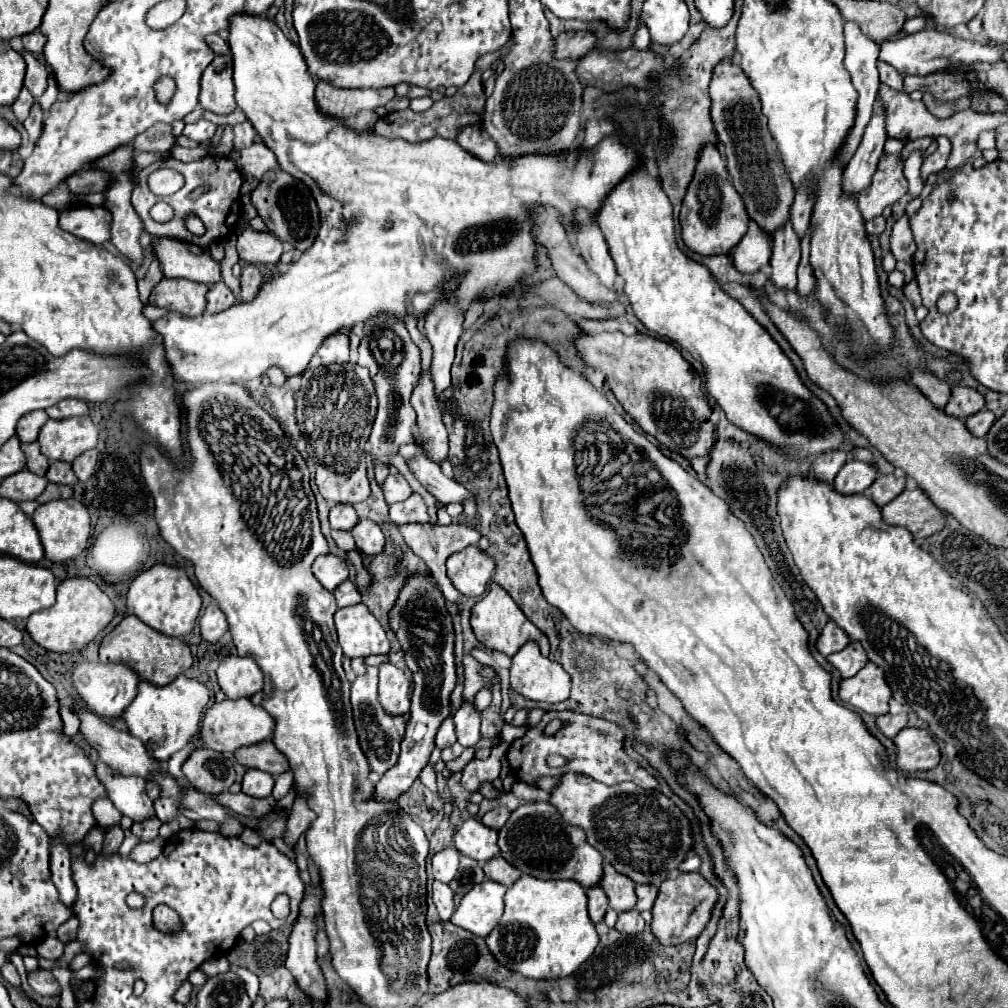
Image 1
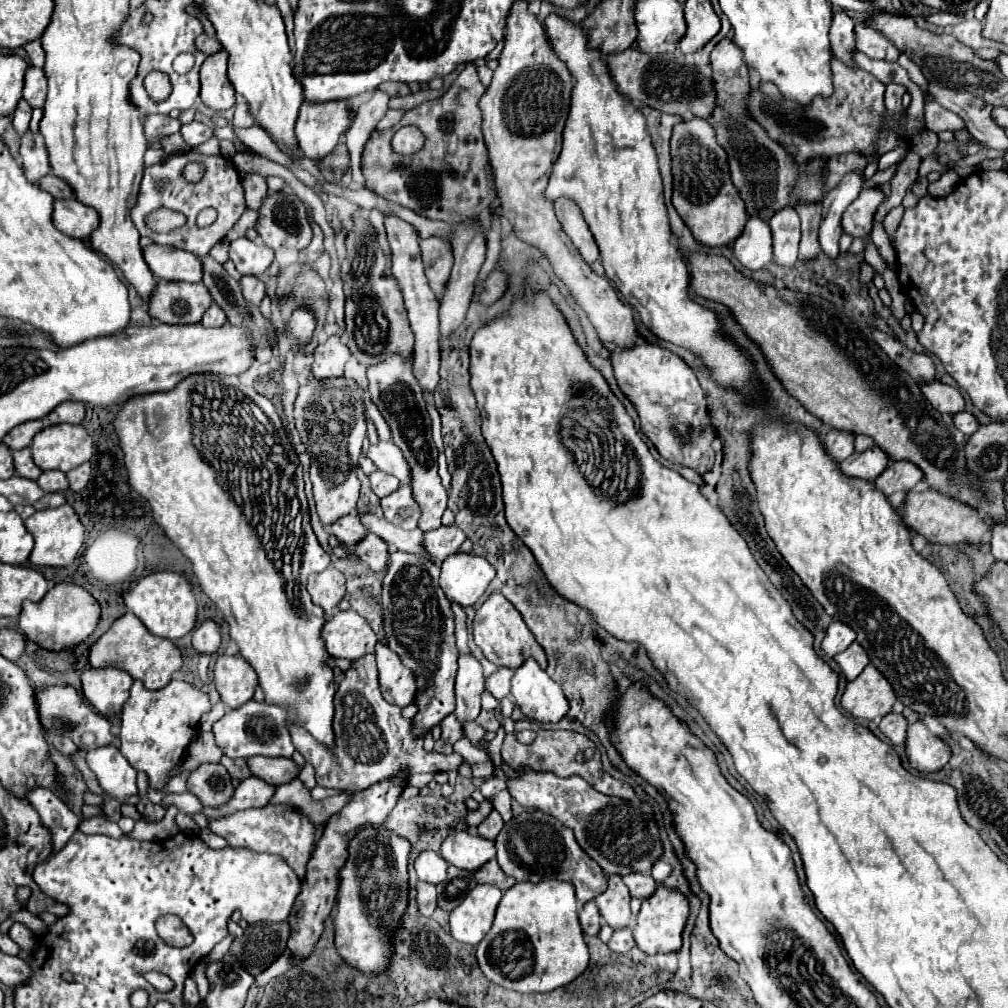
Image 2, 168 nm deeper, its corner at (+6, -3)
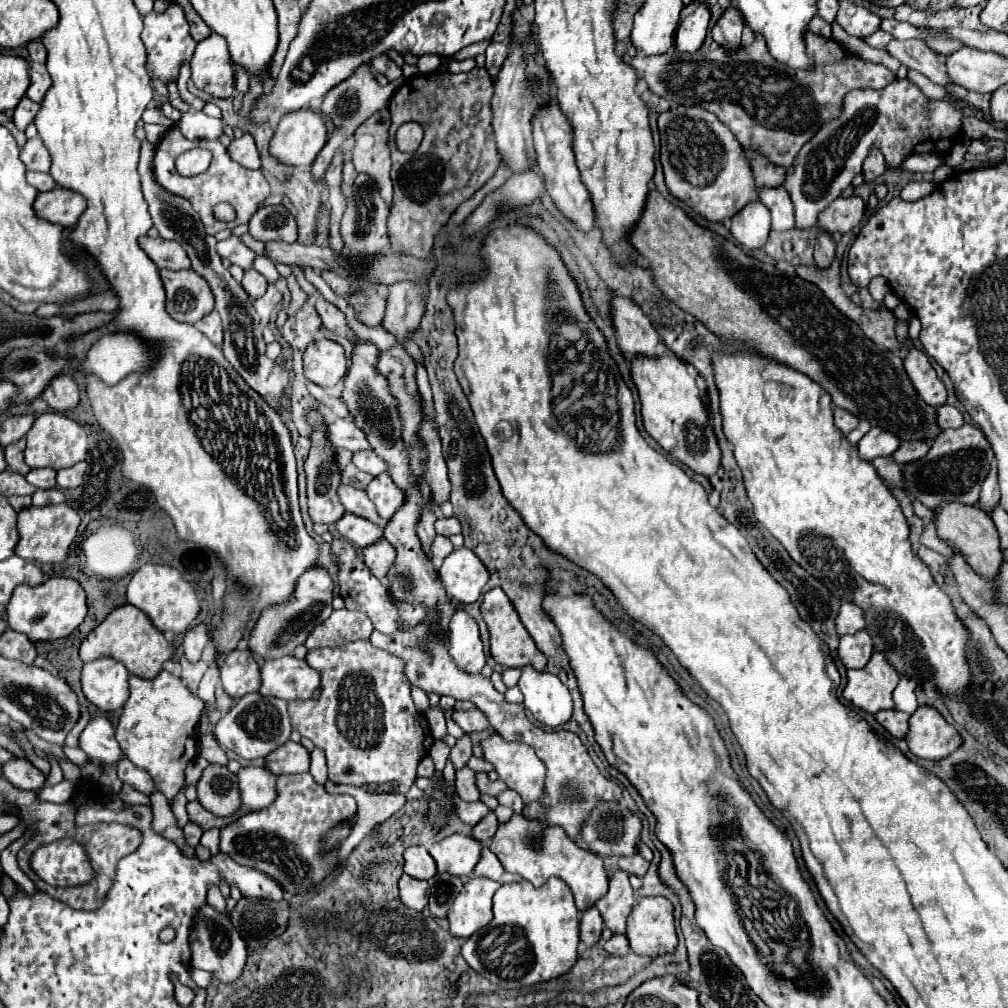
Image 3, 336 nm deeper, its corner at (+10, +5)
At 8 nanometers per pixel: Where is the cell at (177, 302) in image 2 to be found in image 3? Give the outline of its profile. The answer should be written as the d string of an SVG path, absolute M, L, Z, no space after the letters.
M192 269L184 271L160 271L166 289L166 311L172 319L182 323L196 323L202 315L214 309L214 295L198 273Z

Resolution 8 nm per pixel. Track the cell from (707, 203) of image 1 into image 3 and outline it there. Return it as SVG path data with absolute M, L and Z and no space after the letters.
M676 105L658 117L660 129L660 161L664 167L668 191L690 205L698 215L712 223L732 219L746 203L758 199L750 165L742 155L740 143L732 131L702 107Z

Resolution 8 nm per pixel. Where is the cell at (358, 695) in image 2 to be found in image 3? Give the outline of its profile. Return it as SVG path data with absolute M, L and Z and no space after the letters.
M354 641L340 647L312 649L306 655L310 667L322 673L322 695L316 701L290 701L288 713L292 717L292 729L302 737L308 737L314 747L322 749L328 763L328 775L334 783L344 785L364 785L364 783L386 783L396 781L396 793L406 793L416 775L420 759L432 747L432 735L428 721L422 713L416 711L410 685L402 675L402 661L386 655L384 651L372 647L370 641Z

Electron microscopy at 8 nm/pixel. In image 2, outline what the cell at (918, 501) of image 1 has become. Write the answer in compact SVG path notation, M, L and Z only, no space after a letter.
M928 489L924 493L920 491L908 491L904 499L904 507L900 511L902 523L916 533L924 535L928 541L938 545L952 545L952 543L970 543L970 545L982 545L984 535L990 527L986 527L986 521L980 517L974 507L966 507L966 503L958 499L950 499L948 495L940 495L934 489Z

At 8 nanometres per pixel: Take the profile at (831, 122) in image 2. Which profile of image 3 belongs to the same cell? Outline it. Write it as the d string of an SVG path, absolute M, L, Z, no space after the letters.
M806 35L808 55L814 57L814 71L790 69L776 63L762 39L754 39L750 49L740 47L736 53L714 49L710 53L680 53L670 49L662 55L636 53L628 65L648 83L650 91L678 105L700 105L712 111L744 145L760 149L772 163L790 167L796 153L808 143L822 123L842 115L844 97L854 89L881 89L892 81L884 65L860 59L854 53L844 53L836 41L820 35Z

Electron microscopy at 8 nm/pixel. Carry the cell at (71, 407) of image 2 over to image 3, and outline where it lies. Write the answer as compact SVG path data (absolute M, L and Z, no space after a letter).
M62 375L50 383L50 387L42 393L42 399L52 411L72 411L80 401L78 385L70 375Z

